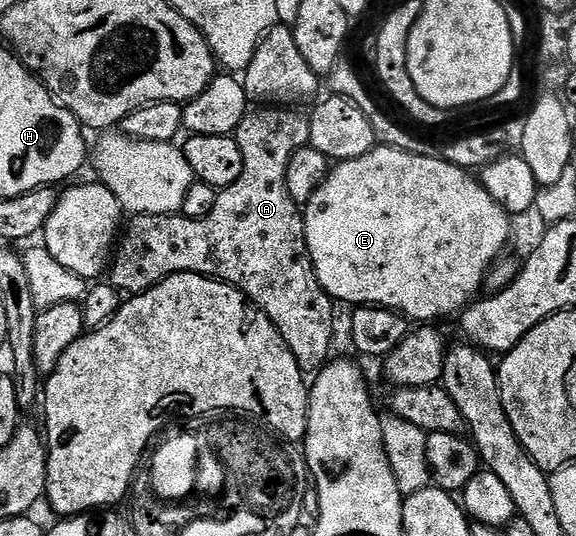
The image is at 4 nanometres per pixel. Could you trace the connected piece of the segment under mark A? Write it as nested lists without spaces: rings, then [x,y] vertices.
[[[266,105],[254,110],[247,113],[244,121],[240,121],[236,132],[240,153],[244,157],[244,173],[240,173],[232,185],[217,192],[212,211],[202,219],[190,219],[181,213],[133,216],[125,224],[120,242],[113,252],[108,281],[119,293],[130,297],[141,295],[170,275],[180,273],[209,275],[221,283],[230,283],[244,292],[247,299],[269,317],[272,325],[276,325],[280,337],[284,337],[288,349],[292,349],[303,372],[317,373],[326,366],[332,355],[330,346],[334,343],[336,303],[316,277],[314,262],[310,260],[306,244],[304,211],[296,201],[292,201],[292,193],[288,193],[288,165],[292,156],[309,144],[310,121],[305,114],[298,112],[301,110],[287,109],[282,105]]]

